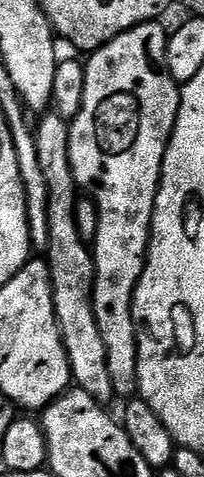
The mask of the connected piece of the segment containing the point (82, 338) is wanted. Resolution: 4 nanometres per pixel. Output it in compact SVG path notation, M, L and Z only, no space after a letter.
M53 112L43 113L39 118L42 119L36 122L36 125L33 127L33 132L34 139L36 140L36 156L40 160L40 172L44 172L44 184L48 184L48 244L44 251L44 261L50 268L50 283L52 284L52 300L54 301L56 320L58 321L58 327L62 333L62 343L64 344L66 355L68 356L70 376L73 385L88 393L89 396L92 396L93 400L101 404L106 404L109 398L113 399L115 397L115 393L112 388L112 378L108 376L108 356L104 352L104 339L100 337L100 328L96 328L96 312L94 310L94 255L91 247L80 236L80 228L76 228L76 204L80 197L80 191L78 183L74 180L74 169L70 163L70 122Z

